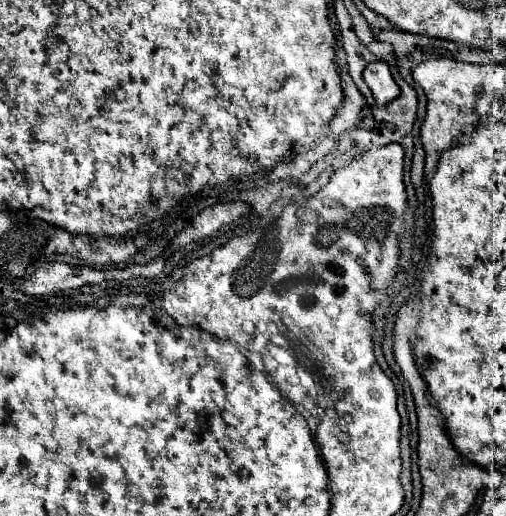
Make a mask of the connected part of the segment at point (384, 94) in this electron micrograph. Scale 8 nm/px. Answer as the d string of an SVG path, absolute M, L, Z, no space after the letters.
M372 61L364 69L364 81L372 89L378 105L390 103L392 99L396 99L400 95L400 87L394 83L394 79L390 75L390 67L384 61Z

